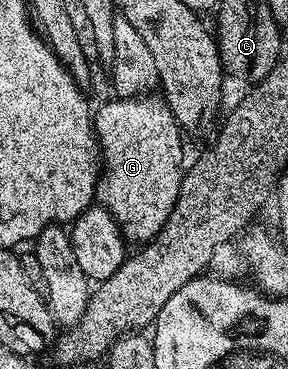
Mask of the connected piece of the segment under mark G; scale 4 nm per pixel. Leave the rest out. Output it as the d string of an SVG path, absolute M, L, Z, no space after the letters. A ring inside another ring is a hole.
M114 97L92 115L100 163L104 168L96 199L118 222L122 238L130 245L145 245L160 233L164 221L168 221L168 213L172 213L176 205L184 174L183 132L165 98L150 98L154 97Z

